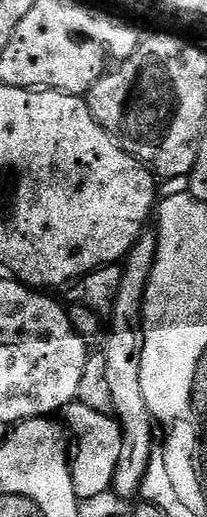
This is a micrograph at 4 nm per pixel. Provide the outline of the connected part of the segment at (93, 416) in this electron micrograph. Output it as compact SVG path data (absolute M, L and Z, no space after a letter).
M79 403L68 404L63 409L64 427L71 437L71 459L69 473L73 476L73 485L78 501L97 500L113 487L115 466L121 453L121 425L112 415L96 412L89 406Z

